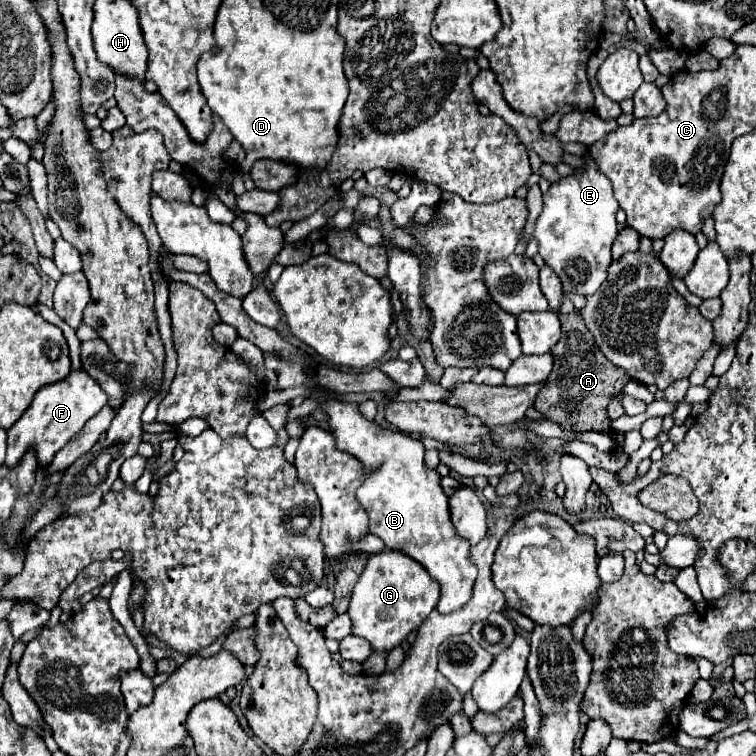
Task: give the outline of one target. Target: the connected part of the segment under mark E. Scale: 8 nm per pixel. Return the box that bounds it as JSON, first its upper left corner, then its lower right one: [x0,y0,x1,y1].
[535,155,619,295]

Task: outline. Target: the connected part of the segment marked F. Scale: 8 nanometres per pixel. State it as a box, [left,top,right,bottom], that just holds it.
[5,371,107,469]

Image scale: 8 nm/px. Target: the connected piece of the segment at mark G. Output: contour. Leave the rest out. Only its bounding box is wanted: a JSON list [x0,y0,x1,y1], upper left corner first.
[347,551,439,653]

